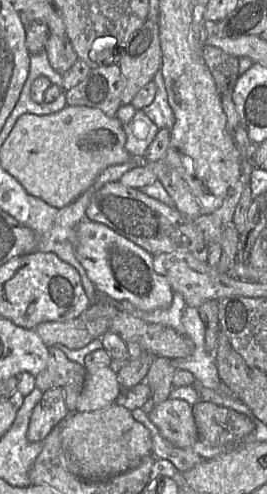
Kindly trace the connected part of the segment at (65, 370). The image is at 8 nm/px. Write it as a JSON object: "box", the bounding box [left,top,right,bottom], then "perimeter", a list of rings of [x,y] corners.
{"box":[35,346,86,412],"perimeter":[[[57,346],[48,347],[48,350],[47,366],[35,377],[35,386],[43,392],[56,387],[63,388],[66,407],[70,412],[75,412],[86,381],[86,369],[68,359]]]}

